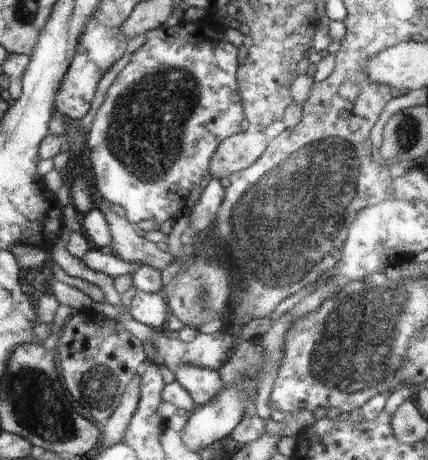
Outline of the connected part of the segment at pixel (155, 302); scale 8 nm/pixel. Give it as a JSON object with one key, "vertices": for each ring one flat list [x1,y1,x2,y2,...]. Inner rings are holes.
{"vertices":[[137,290,128,306,132,319,155,330,164,329,169,316,168,304,162,294]]}

